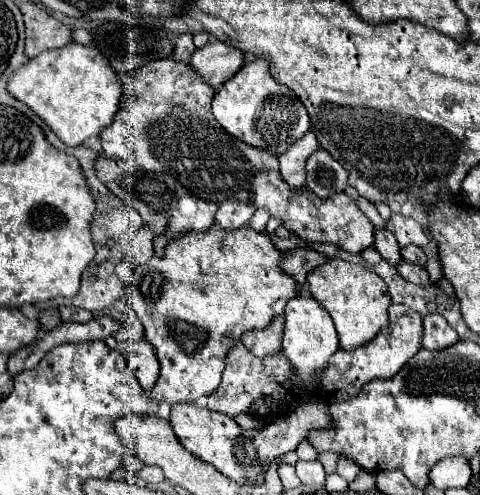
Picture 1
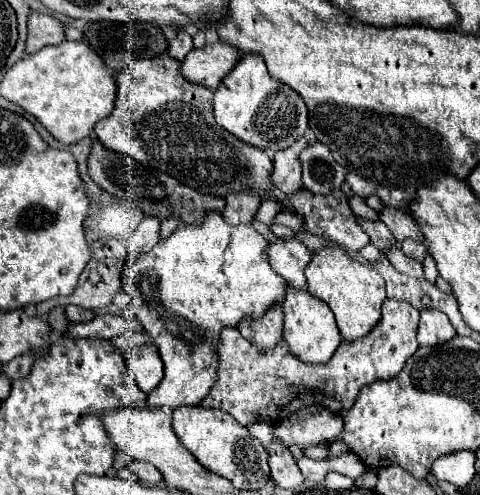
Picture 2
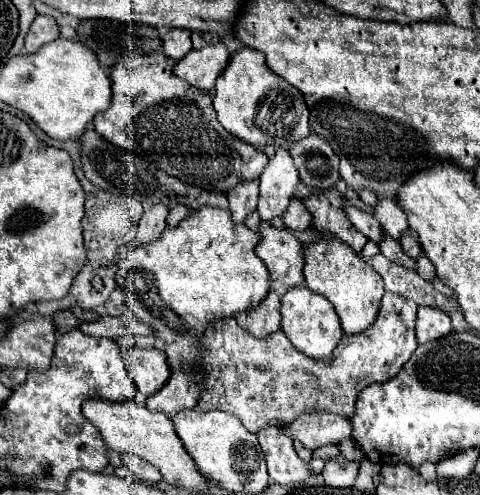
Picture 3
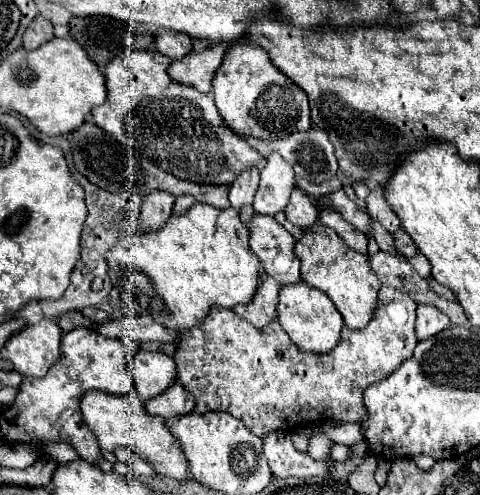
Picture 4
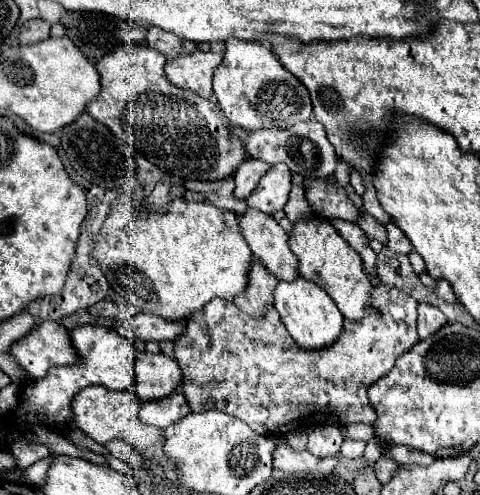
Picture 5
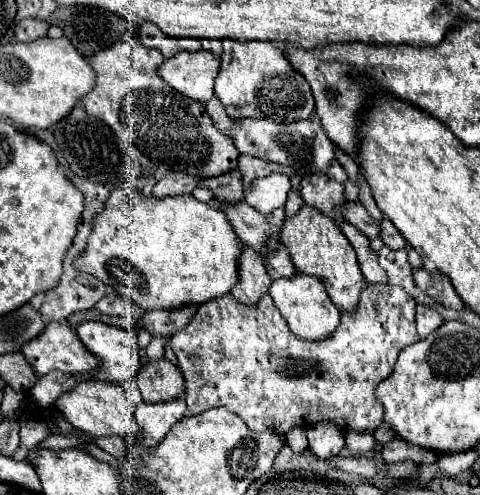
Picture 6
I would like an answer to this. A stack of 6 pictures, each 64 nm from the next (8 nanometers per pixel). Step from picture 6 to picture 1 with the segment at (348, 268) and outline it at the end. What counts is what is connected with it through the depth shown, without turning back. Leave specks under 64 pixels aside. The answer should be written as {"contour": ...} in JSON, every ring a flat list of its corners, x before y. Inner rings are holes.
{"contour":[[332,258,308,274,308,286,314,300,318,300,332,316,340,336,340,348,346,352,366,346,380,334,380,328,388,324,388,308,392,300,384,280,372,270]]}

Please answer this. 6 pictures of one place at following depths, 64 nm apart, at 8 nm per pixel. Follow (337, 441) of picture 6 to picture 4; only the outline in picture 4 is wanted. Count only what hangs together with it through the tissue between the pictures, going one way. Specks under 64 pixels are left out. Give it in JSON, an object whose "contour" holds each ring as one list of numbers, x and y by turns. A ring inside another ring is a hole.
{"contour":[[314,434,310,438,310,446,308,446,308,454,314,458,314,460,326,460,328,452,330,452,330,446,332,442,328,438,324,438,322,434]]}

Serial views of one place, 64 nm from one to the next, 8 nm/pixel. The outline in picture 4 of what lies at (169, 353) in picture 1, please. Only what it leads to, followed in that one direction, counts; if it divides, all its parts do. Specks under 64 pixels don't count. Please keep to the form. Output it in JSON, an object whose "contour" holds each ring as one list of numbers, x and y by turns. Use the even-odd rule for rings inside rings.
{"contour":[[196,202,184,216,172,216,154,234,120,238,120,242,106,252,106,258,110,266,110,280,114,288,120,290,124,304,136,306,138,316,150,316,178,338,184,330,200,324,214,306,234,310,238,304,252,302,260,288,262,262,250,250,250,232,240,222,234,208,220,210],[176,380,168,390,162,394,150,398,144,402,146,412,152,416,162,416,166,420,188,414,194,410,194,398,192,394,186,394,186,388,182,386,180,380]]}

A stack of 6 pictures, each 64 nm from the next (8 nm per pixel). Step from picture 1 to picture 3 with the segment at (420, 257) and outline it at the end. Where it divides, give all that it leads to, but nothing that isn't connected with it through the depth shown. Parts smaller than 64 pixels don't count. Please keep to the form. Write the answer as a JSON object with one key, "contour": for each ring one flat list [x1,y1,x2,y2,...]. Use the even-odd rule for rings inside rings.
{"contour":[[410,234,400,238,400,246,402,246,402,250,404,250,410,258,418,258,418,256,422,254,422,248,420,248,418,240,416,240,414,236,410,236]]}

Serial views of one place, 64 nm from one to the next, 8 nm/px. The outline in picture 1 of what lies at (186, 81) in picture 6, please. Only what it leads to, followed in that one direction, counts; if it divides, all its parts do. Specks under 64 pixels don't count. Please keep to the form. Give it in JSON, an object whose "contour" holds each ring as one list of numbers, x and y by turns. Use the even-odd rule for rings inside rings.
{"contour":[[214,42,206,44,204,48,198,48,192,54,192,68,212,84,212,88,220,88,224,82,228,82,242,66,246,64,244,52,238,48,232,48,226,42]]}

